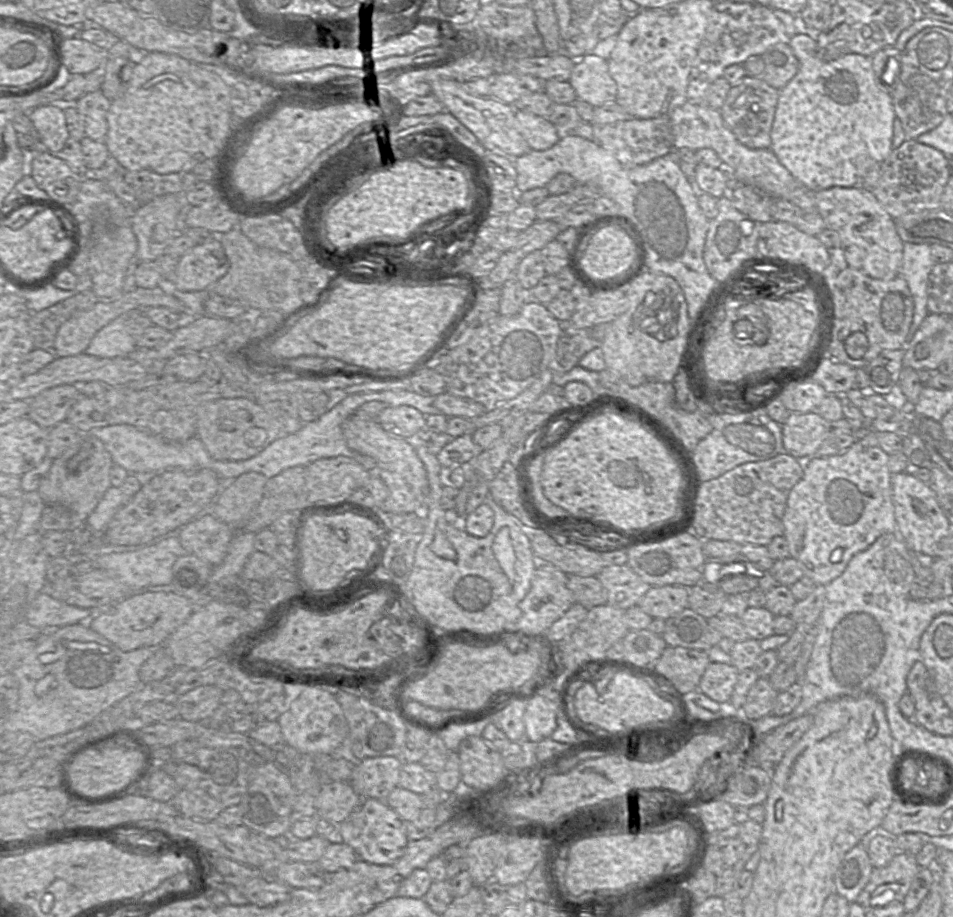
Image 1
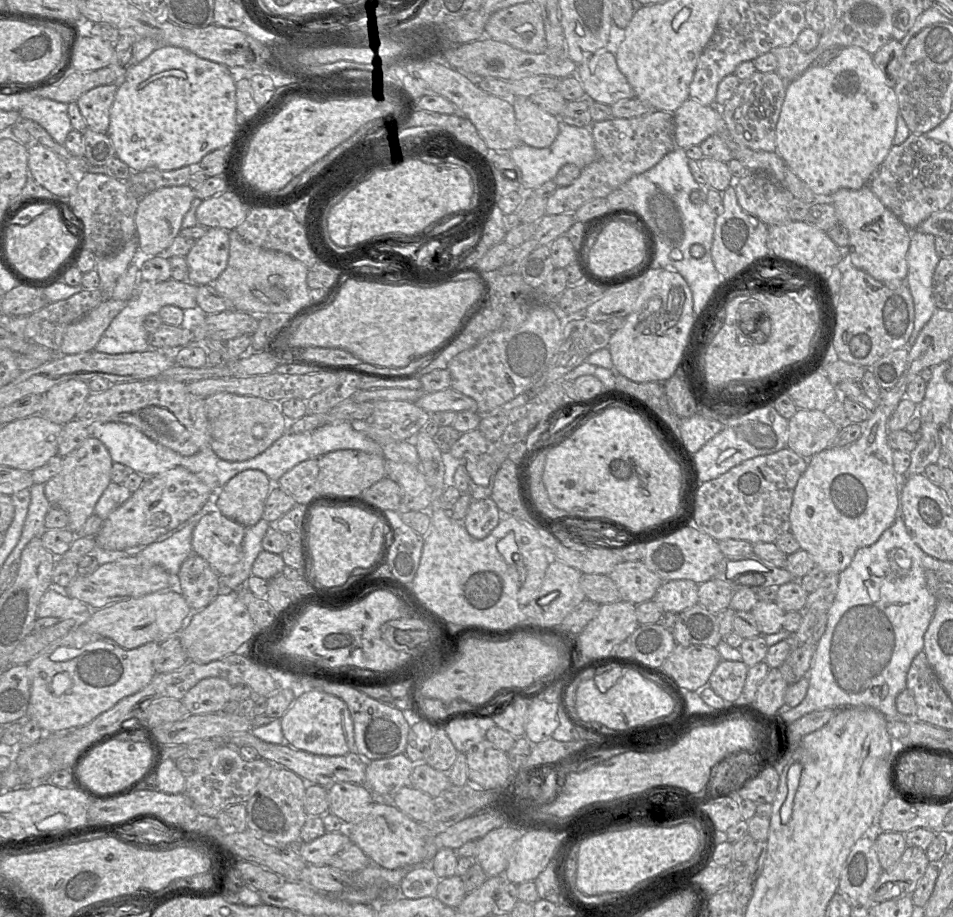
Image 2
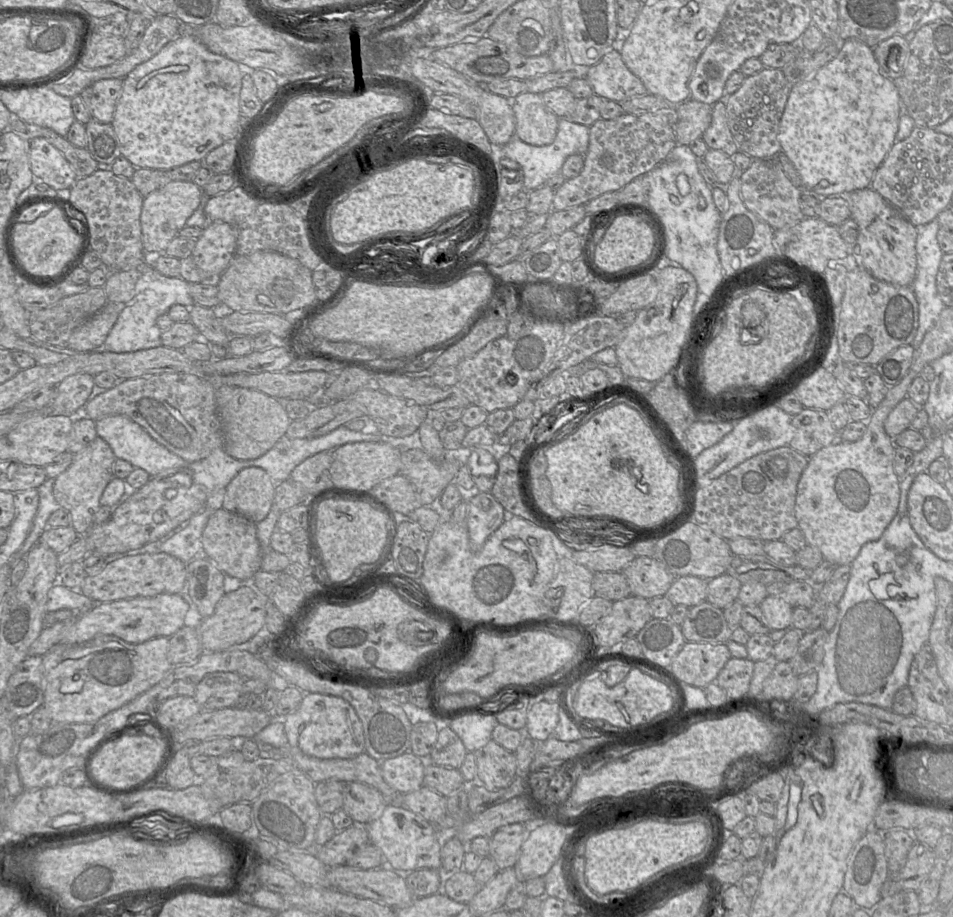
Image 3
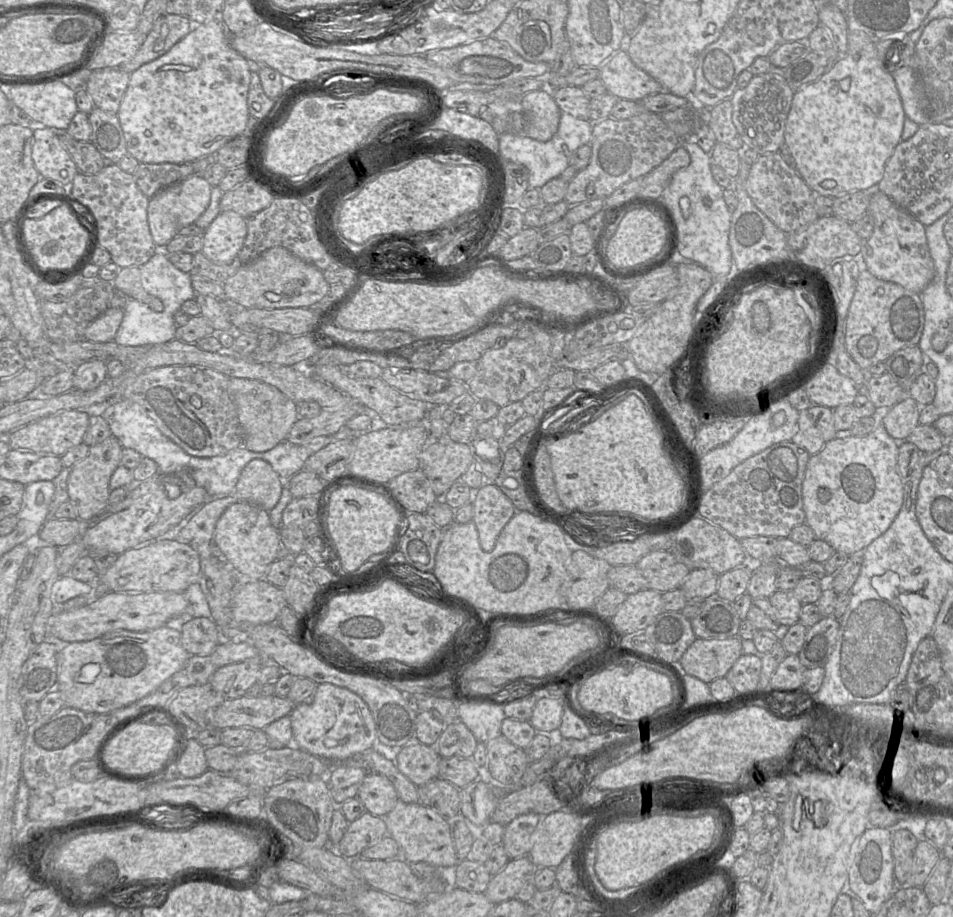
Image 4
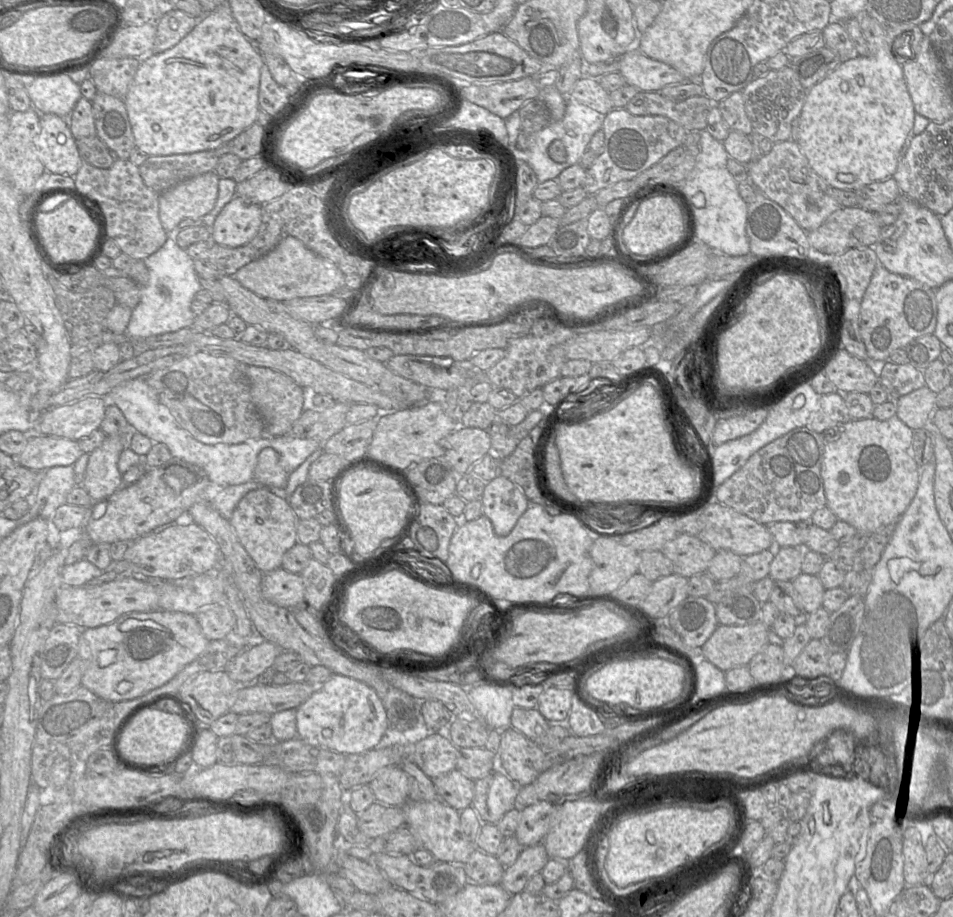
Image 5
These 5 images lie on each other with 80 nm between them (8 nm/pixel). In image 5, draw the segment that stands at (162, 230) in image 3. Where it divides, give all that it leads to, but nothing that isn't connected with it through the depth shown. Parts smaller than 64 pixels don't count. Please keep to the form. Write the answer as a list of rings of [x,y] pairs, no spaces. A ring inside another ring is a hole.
[[[209,171],[182,180],[159,193],[159,219],[168,235],[182,220],[201,220],[212,210],[219,179],[214,171]]]

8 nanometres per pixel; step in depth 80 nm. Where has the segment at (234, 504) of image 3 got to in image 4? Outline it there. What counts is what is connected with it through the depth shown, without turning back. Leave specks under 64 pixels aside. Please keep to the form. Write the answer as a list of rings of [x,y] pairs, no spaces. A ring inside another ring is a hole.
[[[253,459],[242,470],[235,488],[238,501],[250,502],[270,511],[279,501],[283,481],[263,459]]]

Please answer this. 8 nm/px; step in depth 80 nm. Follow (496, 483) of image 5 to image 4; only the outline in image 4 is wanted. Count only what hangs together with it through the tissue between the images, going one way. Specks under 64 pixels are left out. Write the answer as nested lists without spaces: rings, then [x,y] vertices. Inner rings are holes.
[[[495,484],[484,485],[475,491],[471,503],[472,522],[477,528],[481,548],[485,552],[490,552],[517,509]]]

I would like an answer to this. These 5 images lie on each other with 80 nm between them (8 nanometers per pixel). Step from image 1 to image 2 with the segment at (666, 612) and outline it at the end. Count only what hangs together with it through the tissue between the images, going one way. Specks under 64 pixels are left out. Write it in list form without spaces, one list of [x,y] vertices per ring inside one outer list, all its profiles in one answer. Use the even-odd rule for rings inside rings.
[[[670,580],[663,582],[651,599],[664,612],[681,613],[698,603],[698,586],[692,580]]]

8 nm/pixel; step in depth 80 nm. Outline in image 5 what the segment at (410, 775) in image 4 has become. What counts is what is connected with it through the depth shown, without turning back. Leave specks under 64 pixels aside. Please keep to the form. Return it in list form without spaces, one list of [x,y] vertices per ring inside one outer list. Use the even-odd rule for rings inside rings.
[[[432,733],[414,745],[414,760],[430,778],[457,769],[460,749],[445,735]]]

